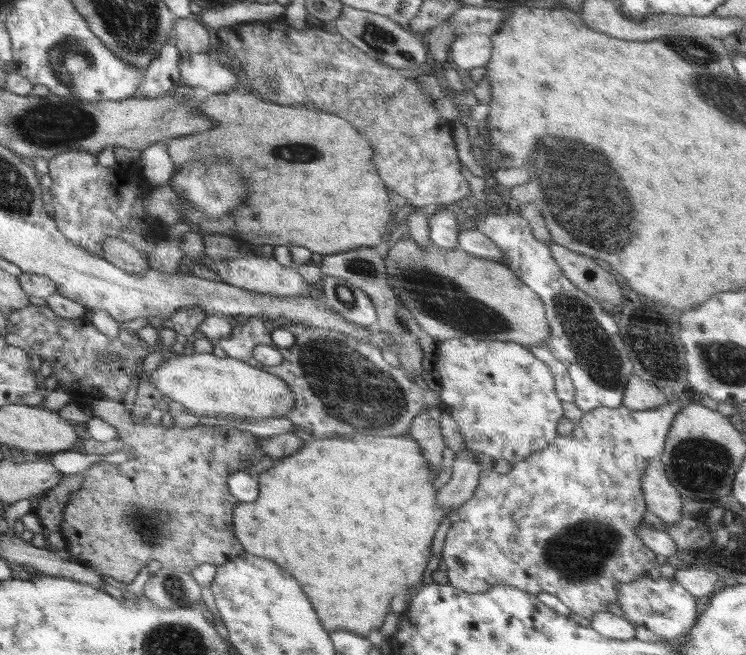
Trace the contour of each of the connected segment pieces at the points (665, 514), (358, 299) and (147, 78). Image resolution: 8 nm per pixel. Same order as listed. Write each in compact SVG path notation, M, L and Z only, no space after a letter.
M659 457L646 462L646 470L642 476L642 495L647 511L656 514L666 524L676 524L683 513L685 501L682 495L670 484L665 475L664 463Z
M325 275L323 282L323 292L332 310L336 310L340 316L360 326L376 325L375 306L362 290L336 276Z
M174 37L170 38L160 54L150 62L150 66L144 70L144 79L138 85L136 98L156 98L172 91L176 84L180 83L180 71L178 71L178 53Z

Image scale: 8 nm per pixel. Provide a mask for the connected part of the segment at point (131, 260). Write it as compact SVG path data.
M112 236L104 238L102 256L110 264L114 264L116 268L120 268L128 274L142 276L150 267L147 255L134 248L134 246L126 244L122 238L112 238Z

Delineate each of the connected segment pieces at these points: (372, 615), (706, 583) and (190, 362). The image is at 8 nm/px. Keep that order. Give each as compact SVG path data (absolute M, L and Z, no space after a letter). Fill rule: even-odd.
M335 435L331 438L318 439L307 437L304 447L292 456L276 462L275 466L258 474L259 493L254 502L239 502L233 511L234 534L248 554L262 556L276 562L284 572L294 576L302 592L308 596L310 604L314 606L324 630L346 630L368 637L370 632L379 629L384 624L386 614L391 612L390 602L398 588L406 588L408 584L416 584L422 574L426 572L428 560L431 556L434 534L444 517L443 511L437 506L435 497L438 492L437 474L428 468L422 450L410 435L398 437L372 437L372 436L342 436Z
M704 567L678 568L674 579L692 596L710 596L716 592L721 584L717 574Z
M214 353L173 354L155 370L151 377L163 396L179 403L194 415L214 420L216 416L231 415L236 419L274 419L286 417L295 406L295 395L278 376L264 372L232 357L218 357Z

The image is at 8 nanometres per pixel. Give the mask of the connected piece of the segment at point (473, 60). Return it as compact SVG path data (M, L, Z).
M460 35L449 48L449 65L461 73L470 69L485 66L492 56L492 39L490 35Z

